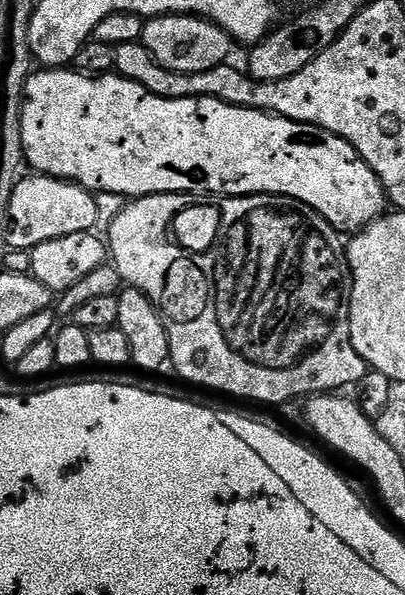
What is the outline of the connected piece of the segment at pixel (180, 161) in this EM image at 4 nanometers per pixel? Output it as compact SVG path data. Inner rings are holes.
M65 67L38 71L31 74L26 80L26 89L22 99L22 121L20 122L20 134L24 138L25 163L29 167L31 164L35 173L50 176L52 179L70 181L93 194L107 192L108 194L124 195L127 198L155 196L161 192L184 192L187 194L211 192L214 198L225 198L227 196L287 196L293 200L298 200L301 204L307 204L312 210L319 212L332 227L343 234L361 232L362 229L370 227L375 220L379 219L387 211L388 201L380 178L376 178L376 174L368 166L368 162L364 162L364 158L360 158L358 151L349 142L328 130L317 128L311 124L301 124L283 116L275 116L273 112L261 112L259 108L237 108L235 104L226 104L224 101L217 100L211 96L164 98L163 96L152 94L144 86L140 86L136 82L117 74L83 76L81 72L67 70Z

